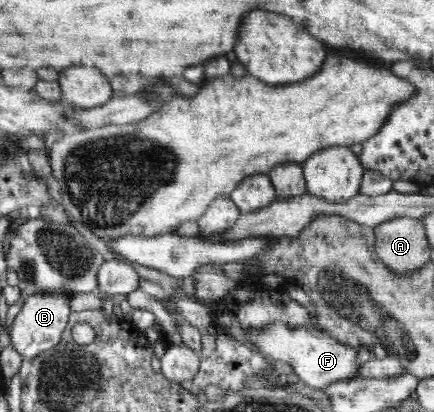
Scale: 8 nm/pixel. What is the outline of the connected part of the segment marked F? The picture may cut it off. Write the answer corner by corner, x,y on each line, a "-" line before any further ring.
274,323
266,325
265,329
254,329
253,333
246,333
246,336
268,359
292,365
294,372
310,388
322,389
338,381
354,380
358,369
364,366
358,362
357,348
338,342
315,325
292,329
290,325

